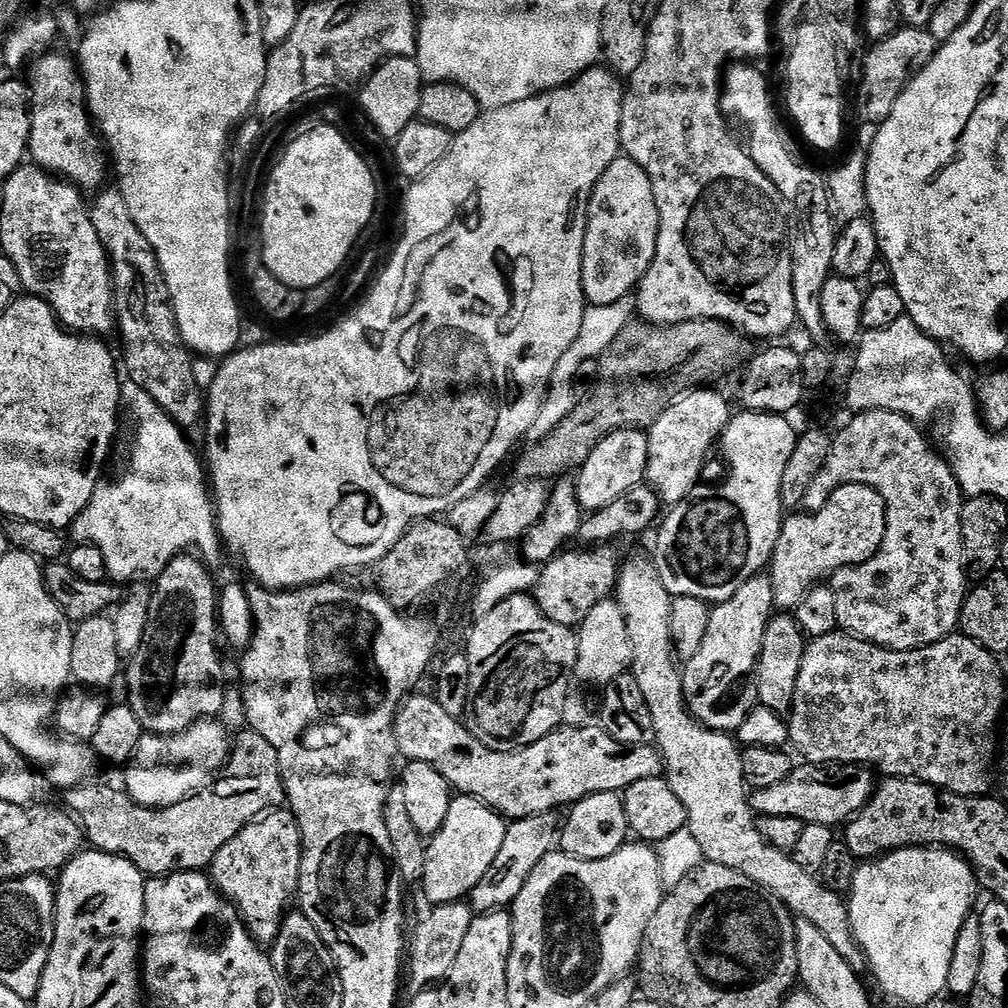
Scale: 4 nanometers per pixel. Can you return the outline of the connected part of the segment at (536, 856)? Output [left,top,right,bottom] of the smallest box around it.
[470,815,558,913]

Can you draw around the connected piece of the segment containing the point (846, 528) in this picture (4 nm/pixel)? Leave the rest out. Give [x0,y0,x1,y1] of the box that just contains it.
[770,484,888,613]

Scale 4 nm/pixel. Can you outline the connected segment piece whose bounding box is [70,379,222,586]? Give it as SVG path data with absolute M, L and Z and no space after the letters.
M125 379L120 386L120 398L125 405L132 404L132 416L137 420L136 437L132 440L132 453L128 456L128 469L124 476L118 477L113 484L105 483L102 490L90 498L86 510L82 510L82 514L78 514L70 526L70 536L72 532L76 544L98 546L98 550L106 554L108 580L120 586L148 578L144 576L157 578L172 559L189 550L195 550L205 564L215 566L222 553L222 541L201 457L200 460L196 457L191 442L184 437L187 436L185 429L179 428L162 410L162 406L158 406L158 402L154 402L154 398L142 390L142 386Z

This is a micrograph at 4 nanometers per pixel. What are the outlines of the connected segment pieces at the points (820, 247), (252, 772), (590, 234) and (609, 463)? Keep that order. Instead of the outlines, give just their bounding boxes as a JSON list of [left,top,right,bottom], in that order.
[[722,62,838,346],[66,730,282,878],[582,158,659,306],[578,428,648,514]]

